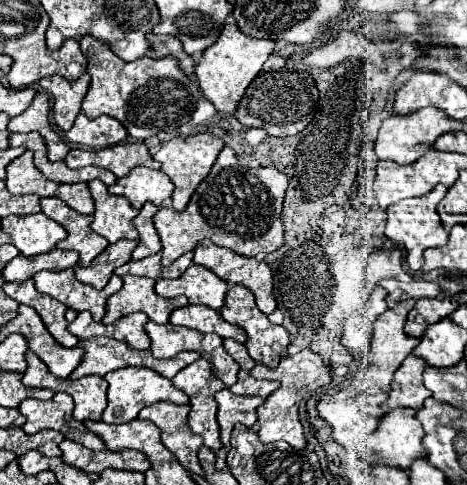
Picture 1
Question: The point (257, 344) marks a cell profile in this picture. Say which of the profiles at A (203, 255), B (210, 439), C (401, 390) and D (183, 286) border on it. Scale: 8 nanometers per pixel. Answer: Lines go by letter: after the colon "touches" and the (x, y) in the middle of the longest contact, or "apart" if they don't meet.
A: touches (254, 297)
B: apart
C: apart
D: touches (224, 298)

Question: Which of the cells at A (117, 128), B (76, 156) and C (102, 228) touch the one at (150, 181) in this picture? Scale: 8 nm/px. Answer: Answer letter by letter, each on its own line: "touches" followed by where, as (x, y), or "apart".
A: apart
B: touches (138, 166)
C: touches (124, 197)

